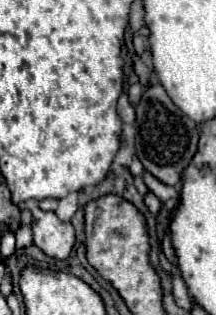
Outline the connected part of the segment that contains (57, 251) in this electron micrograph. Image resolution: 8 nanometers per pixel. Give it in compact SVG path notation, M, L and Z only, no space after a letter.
M39 207L31 209L31 215L33 215L31 221L33 243L47 255L65 259L75 243L73 225L61 221L53 211L41 211Z

